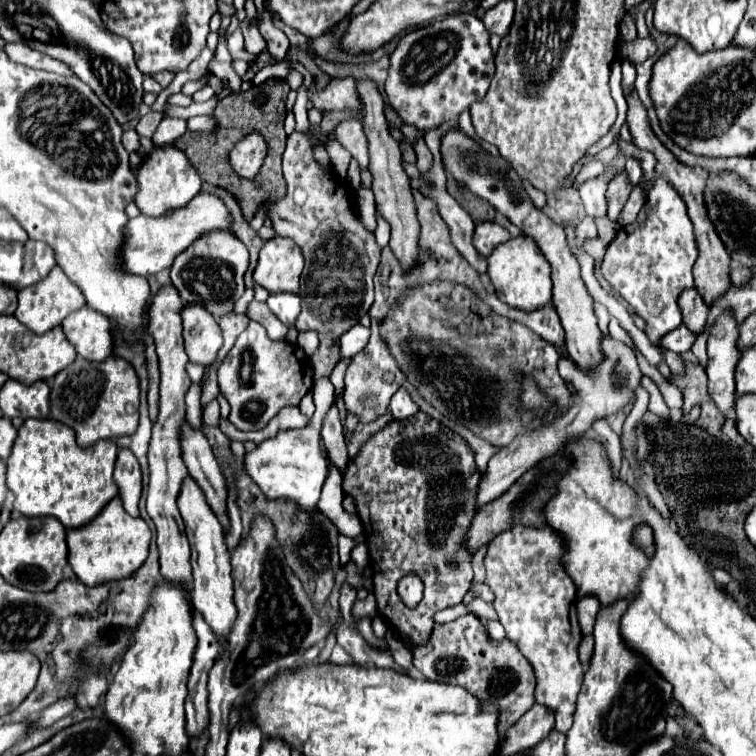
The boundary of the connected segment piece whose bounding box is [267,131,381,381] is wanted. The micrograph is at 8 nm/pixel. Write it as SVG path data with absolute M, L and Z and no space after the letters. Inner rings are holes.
M293 131L283 153L283 177L287 181L287 195L267 205L269 217L279 237L293 239L303 255L305 269L301 273L301 315L297 329L313 329L319 333L319 347L311 357L313 379L329 377L339 361L339 339L369 311L373 303L373 275L379 265L381 249L355 215L351 189L335 175L325 175L311 153L311 141Z

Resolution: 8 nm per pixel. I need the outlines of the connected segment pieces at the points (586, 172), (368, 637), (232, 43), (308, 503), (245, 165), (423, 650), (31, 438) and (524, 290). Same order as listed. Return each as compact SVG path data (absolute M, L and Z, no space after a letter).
M589 163L589 165L585 165L583 169L581 169L581 173L575 177L575 181L573 181L573 185L571 185L571 189L579 189L579 185L583 183L583 181L589 181L591 177L597 177L597 175L601 175L603 173L603 163Z
M365 617L360 619L358 630L363 635L365 640L373 647L378 647L380 650L388 650L388 645L385 639L378 639L372 630L372 618Z
M234 32L228 40L227 47L233 60L244 60L253 63L255 55L244 50L244 38L242 32Z
M319 379L313 389L313 401L315 401L315 413L313 413L313 425L305 429L287 429L279 431L275 437L269 437L253 451L247 451L243 457L243 471L259 485L259 489L269 497L269 499L279 499L279 497L289 497L293 499L299 507L305 511L313 511L319 495L323 481L327 477L327 463L325 463L325 451L321 447L321 421L327 409L331 407L331 401L335 397L335 387L329 379Z
M251 133L233 147L229 157L231 157L233 169L241 177L255 177L266 154L267 145L263 137L259 137L257 133Z
M465 615L433 627L427 645L413 651L413 665L429 679L447 685L461 685L475 697L499 705L499 733L511 727L535 703L535 673L531 663L515 649L515 641L495 641L487 635L475 615Z
M27 419L7 459L7 487L15 495L13 505L25 517L51 515L67 529L81 527L117 495L113 483L115 457L117 445L105 439L81 449L71 427L53 419Z
M527 235L513 237L497 245L489 257L487 273L493 281L497 297L515 309L535 311L545 303L551 303L551 265L547 265L541 249Z

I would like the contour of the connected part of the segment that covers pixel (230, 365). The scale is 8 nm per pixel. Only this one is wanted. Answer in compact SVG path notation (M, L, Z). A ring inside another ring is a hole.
M251 321L219 367L219 387L231 405L229 421L241 431L257 431L263 429L279 409L299 405L301 397L313 387L313 379L307 379L307 367L309 359L297 345L271 341L263 325Z

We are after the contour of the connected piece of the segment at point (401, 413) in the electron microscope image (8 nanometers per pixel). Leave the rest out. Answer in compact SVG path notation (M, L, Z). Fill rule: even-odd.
M399 387L397 393L391 397L391 405L389 405L391 413L395 419L407 419L411 415L415 415L419 411L419 407L415 405L415 401L411 399L409 391L405 387Z

